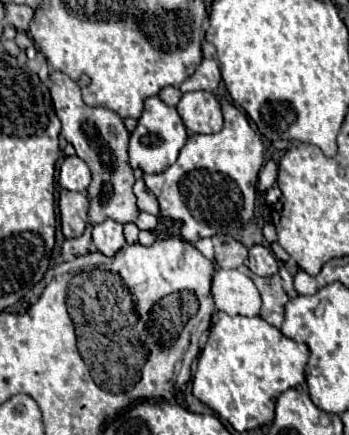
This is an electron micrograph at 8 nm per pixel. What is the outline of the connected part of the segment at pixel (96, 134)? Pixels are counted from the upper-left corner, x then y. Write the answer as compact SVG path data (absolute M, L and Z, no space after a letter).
M51 73L51 99L55 105L55 113L61 121L61 135L75 147L77 155L89 165L93 173L93 181L87 189L89 197L89 221L97 225L105 219L113 219L121 225L135 223L139 209L137 199L131 191L135 179L133 169L127 159L127 145L129 145L129 131L125 129L121 117L105 107L89 107L81 99L81 89L75 81L71 81L63 73Z

